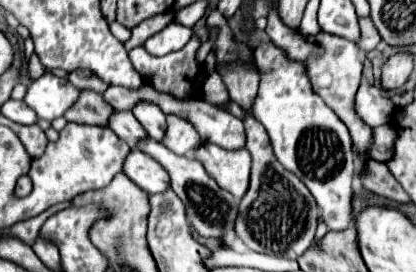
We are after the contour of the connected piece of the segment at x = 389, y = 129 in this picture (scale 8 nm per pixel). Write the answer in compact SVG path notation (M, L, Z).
M377 126L373 128L375 136L371 142L371 152L367 152L367 156L379 160L379 162L387 162L391 158L391 148L393 148L393 140L395 140L395 130L393 126Z

